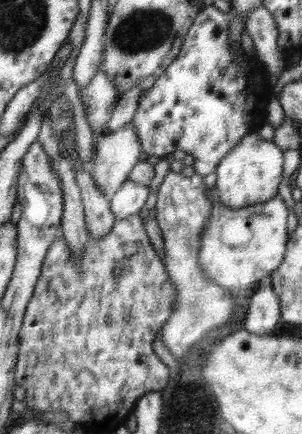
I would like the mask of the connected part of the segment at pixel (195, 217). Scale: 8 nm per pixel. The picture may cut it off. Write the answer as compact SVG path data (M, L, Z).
M170 171L164 178L160 187L158 188L156 220L162 232L165 248L164 267L169 273L170 281L176 288L176 299L174 300L174 308L172 315L167 319L167 322L161 328L161 336L165 346L169 352L175 356L175 360L183 360L187 353L191 350L194 344L197 344L203 336L211 332L213 328L221 326L229 322L233 316L233 308L235 308L235 301L231 293L227 289L223 289L218 284L211 282L204 275L204 270L201 270L198 262L198 252L200 251L200 242L203 236L200 232L205 232L207 219L212 213L213 206L216 205L215 196L207 194L209 188L203 182L203 177L200 174L193 174L193 176L186 177L181 173Z

